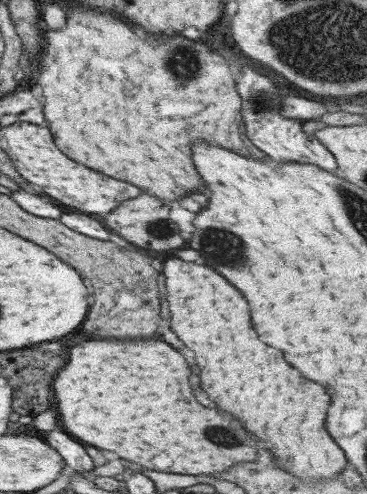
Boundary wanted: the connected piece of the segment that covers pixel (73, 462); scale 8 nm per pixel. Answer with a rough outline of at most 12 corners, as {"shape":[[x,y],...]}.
{"shape":[[61,430],[47,434],[53,448],[75,473],[92,475],[95,463],[85,448]]}

